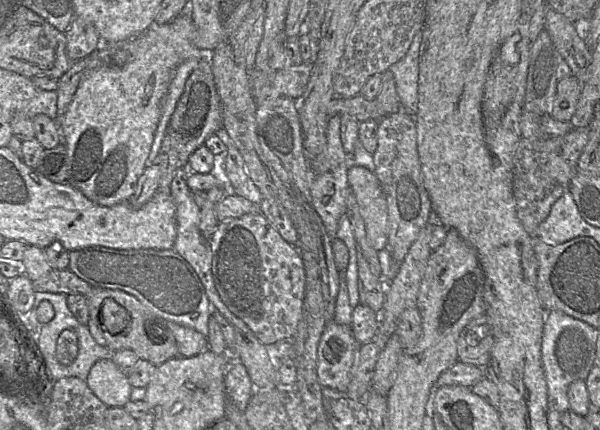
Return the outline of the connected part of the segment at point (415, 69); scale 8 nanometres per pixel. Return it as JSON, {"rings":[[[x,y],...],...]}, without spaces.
{"rings":[[[420,29],[414,35],[405,56],[389,67],[394,75],[400,103],[414,119],[418,107],[419,52],[422,36]]]}

